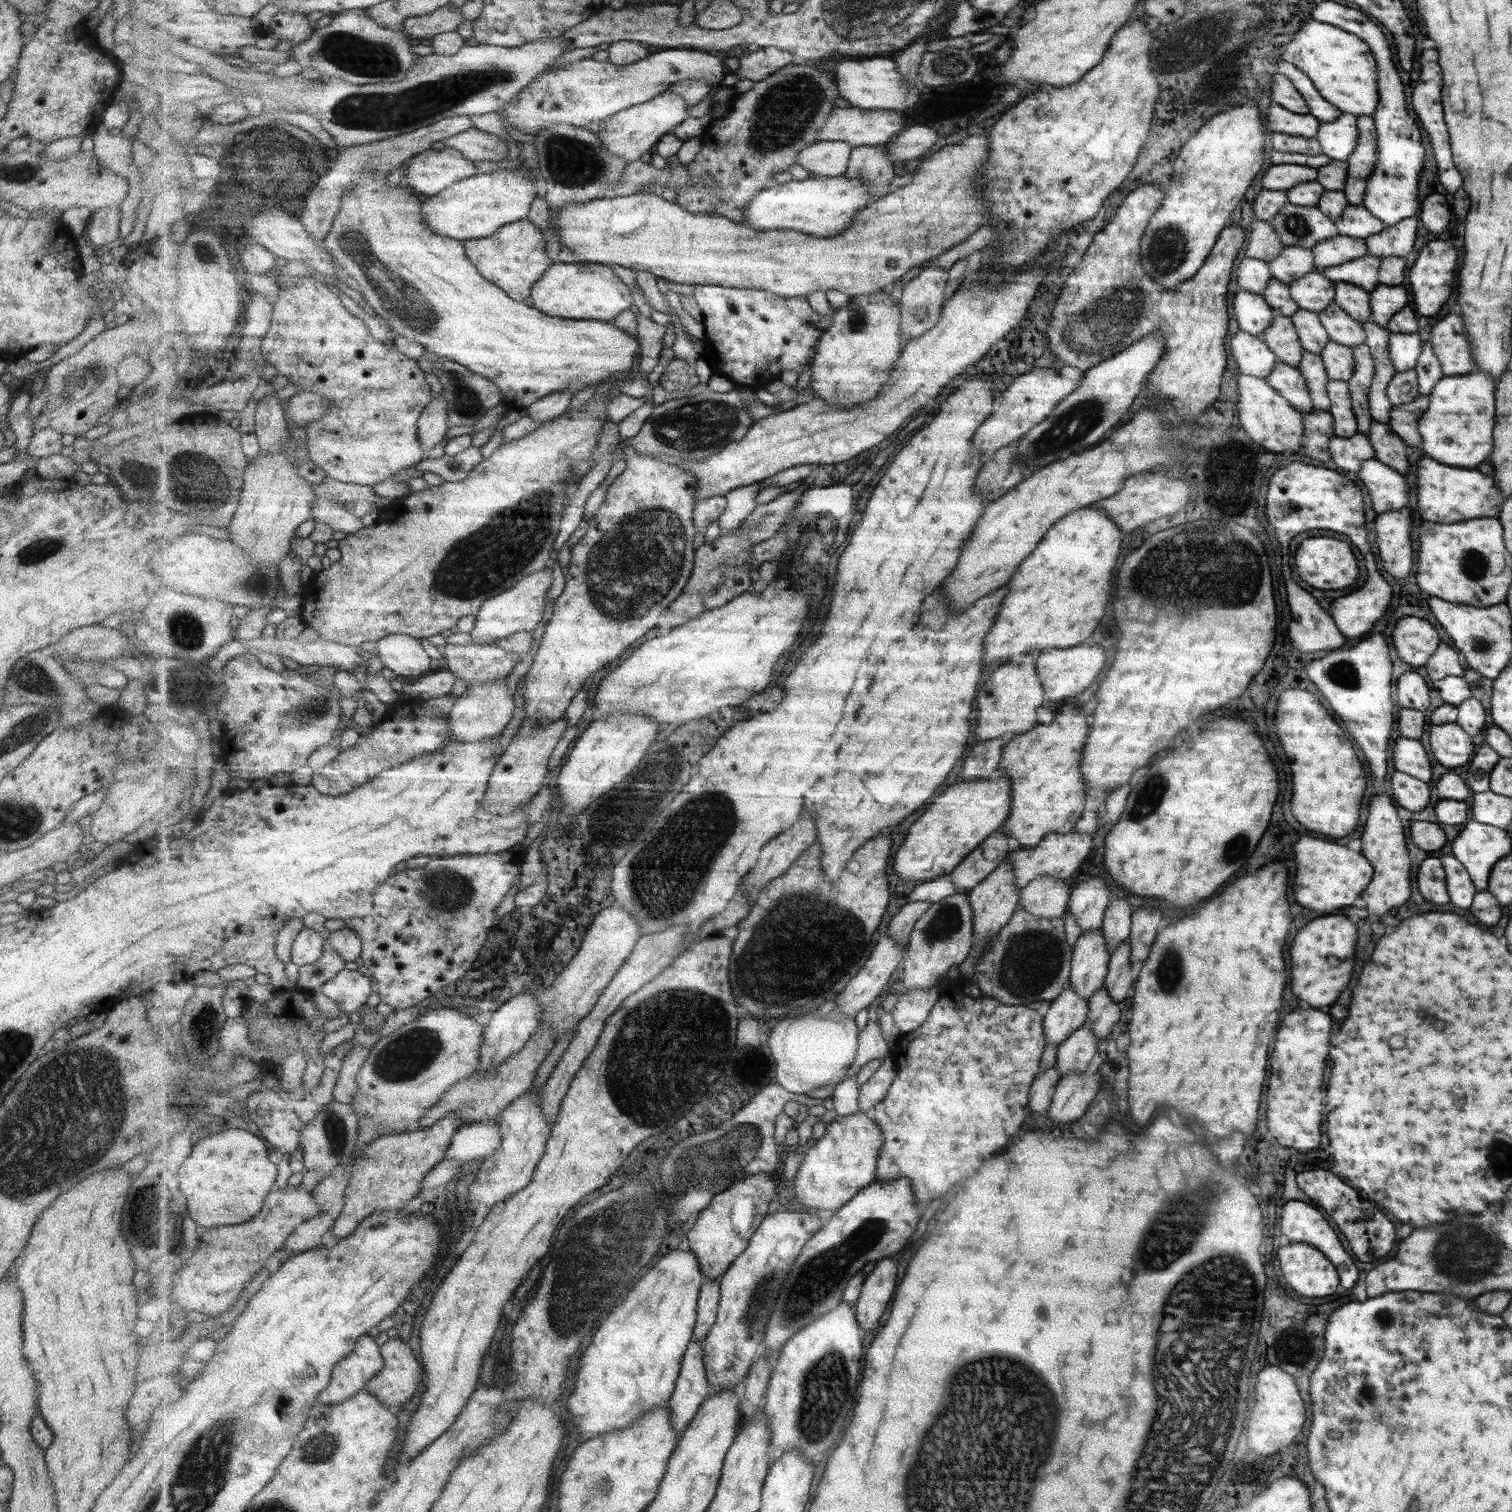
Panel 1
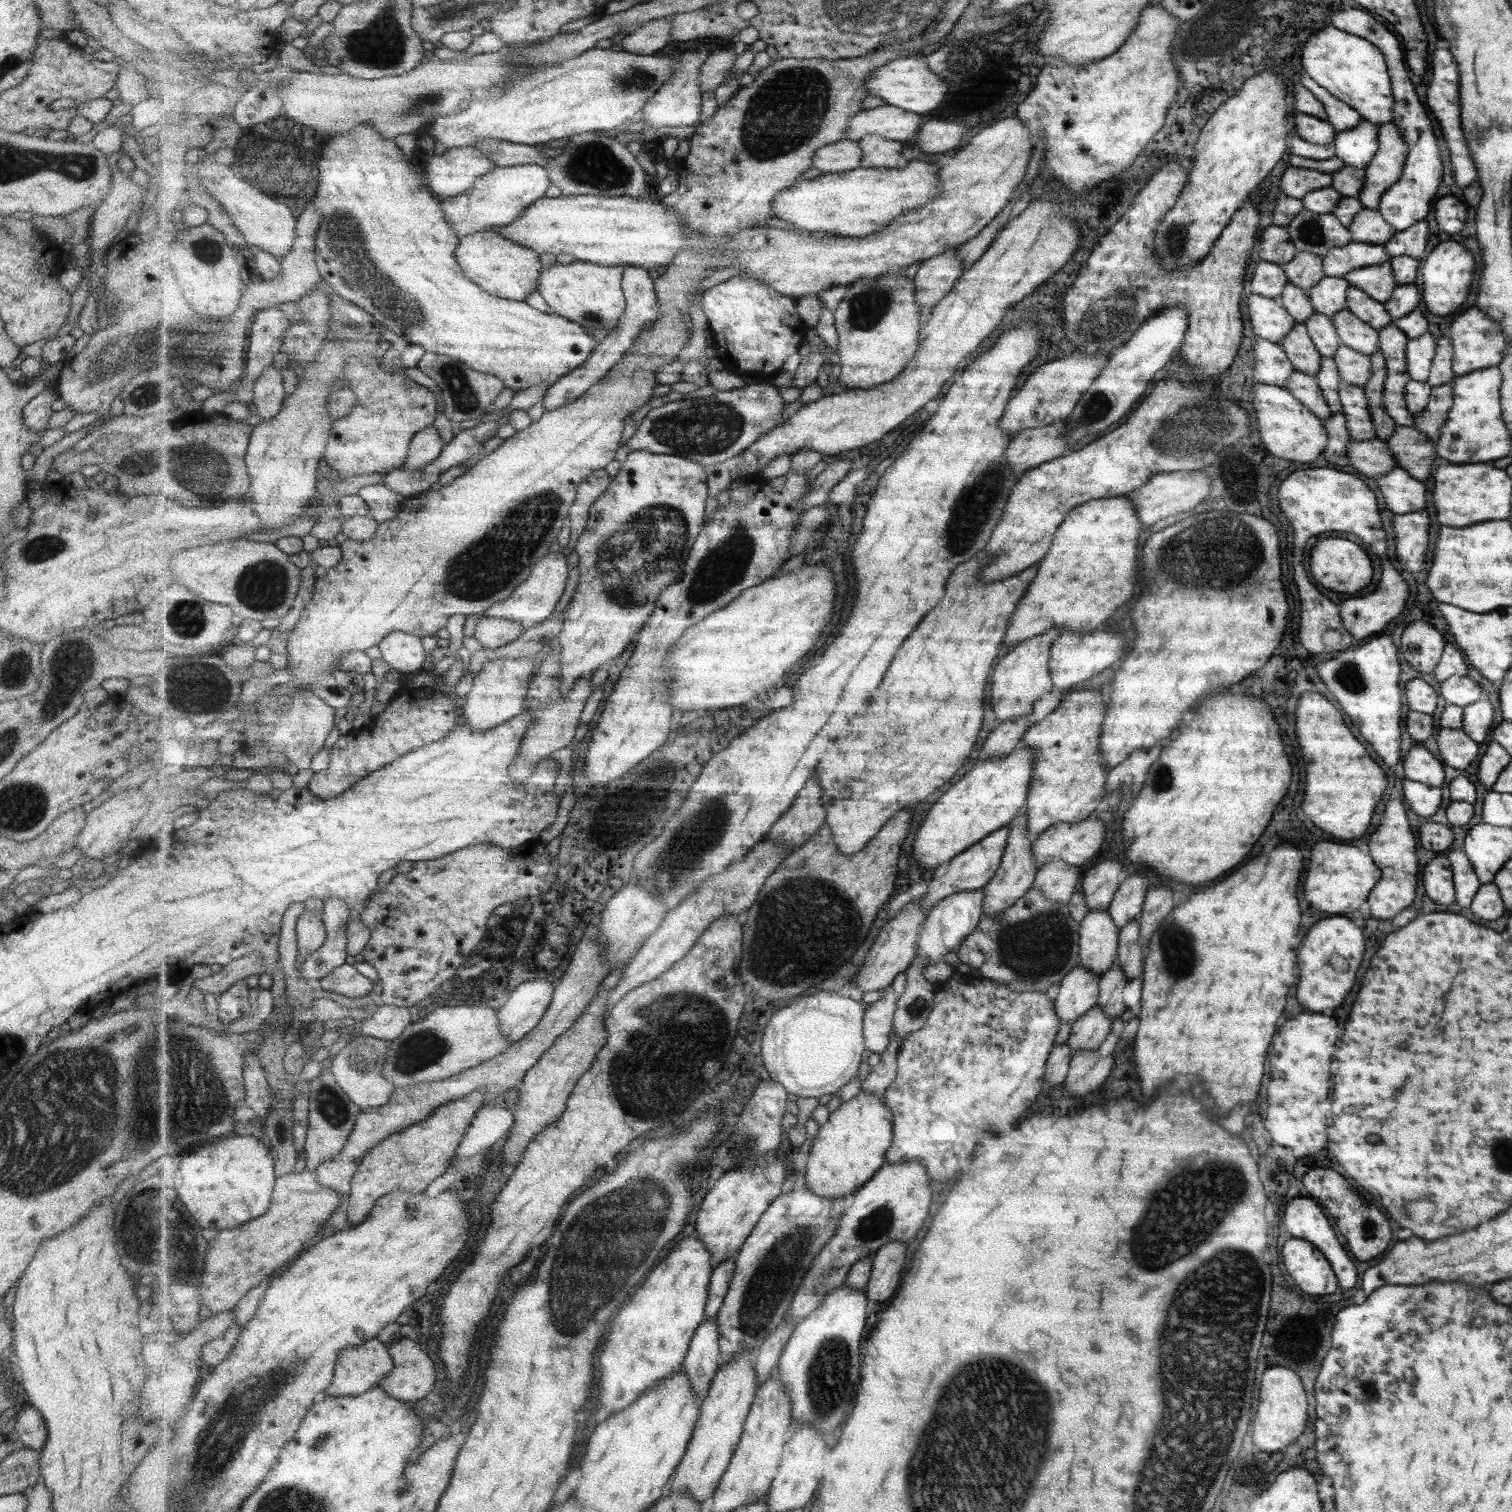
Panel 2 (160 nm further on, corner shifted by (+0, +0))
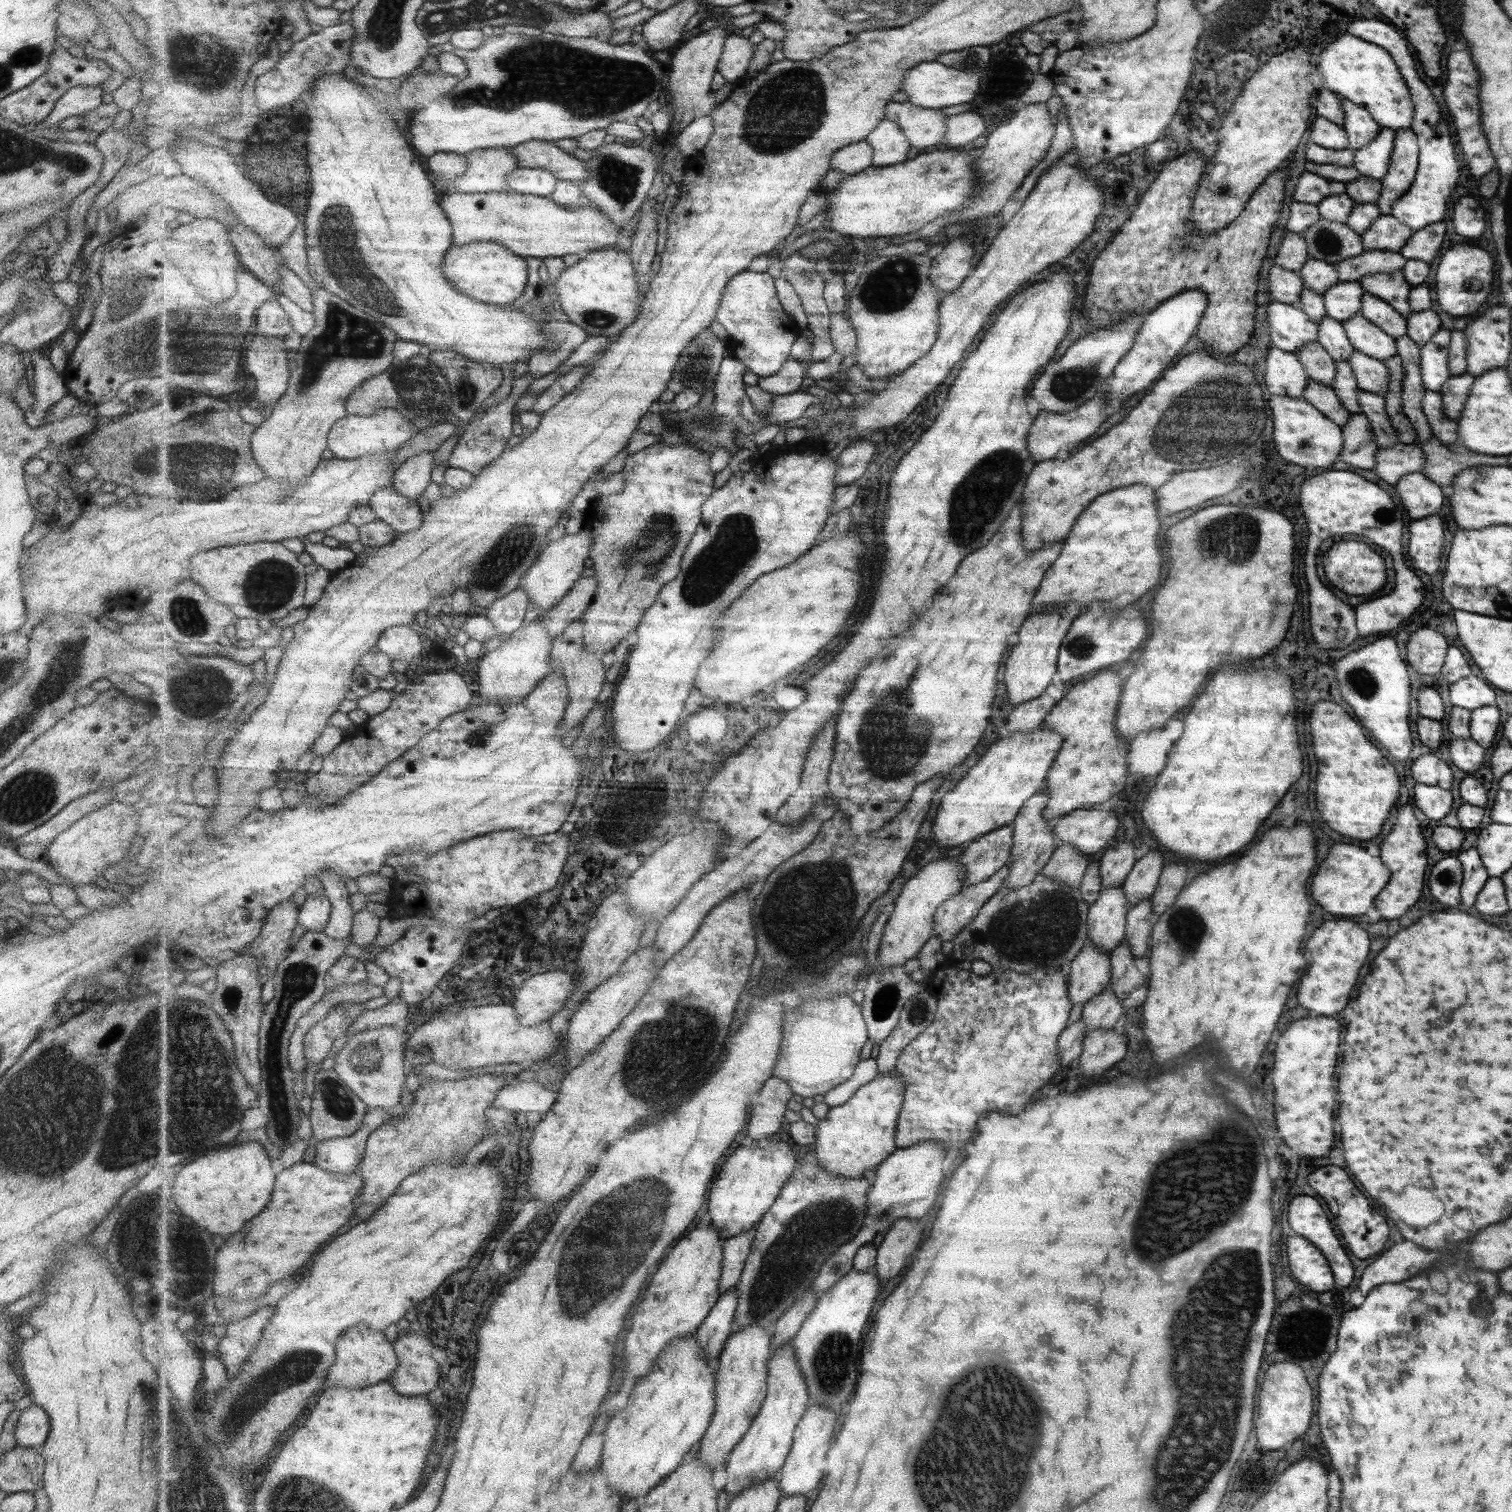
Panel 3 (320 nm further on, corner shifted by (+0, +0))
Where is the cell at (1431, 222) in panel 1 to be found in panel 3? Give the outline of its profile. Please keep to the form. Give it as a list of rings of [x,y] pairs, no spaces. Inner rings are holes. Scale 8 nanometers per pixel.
[[[1461,197],[1452,205],[1451,222],[1459,238],[1479,238],[1485,230],[1485,212],[1475,198]]]

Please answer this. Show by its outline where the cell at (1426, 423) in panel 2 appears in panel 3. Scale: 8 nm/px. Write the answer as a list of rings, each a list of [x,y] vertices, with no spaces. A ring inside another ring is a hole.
[[[1465,372],[1459,376],[1450,376],[1440,388],[1444,414],[1450,419],[1458,420],[1461,416],[1467,395],[1476,377]]]

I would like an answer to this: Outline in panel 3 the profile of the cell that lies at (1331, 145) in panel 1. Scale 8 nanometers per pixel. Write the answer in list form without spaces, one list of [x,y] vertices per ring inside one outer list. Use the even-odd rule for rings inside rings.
[[[1380,129],[1378,136],[1359,150],[1353,150],[1352,167],[1360,176],[1381,181],[1387,172],[1395,133],[1391,129]]]

